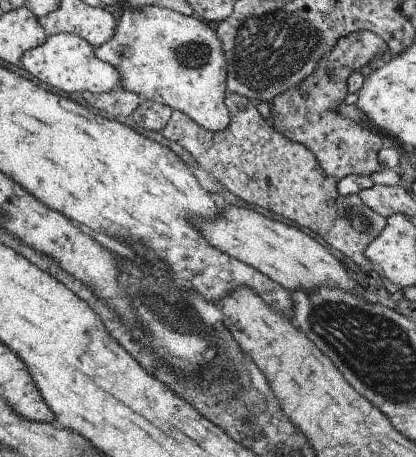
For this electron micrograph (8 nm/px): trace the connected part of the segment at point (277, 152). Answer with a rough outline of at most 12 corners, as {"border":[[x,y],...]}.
{"border":[[231,93],[209,131],[161,133],[222,186],[320,234],[364,270],[387,219]]}

